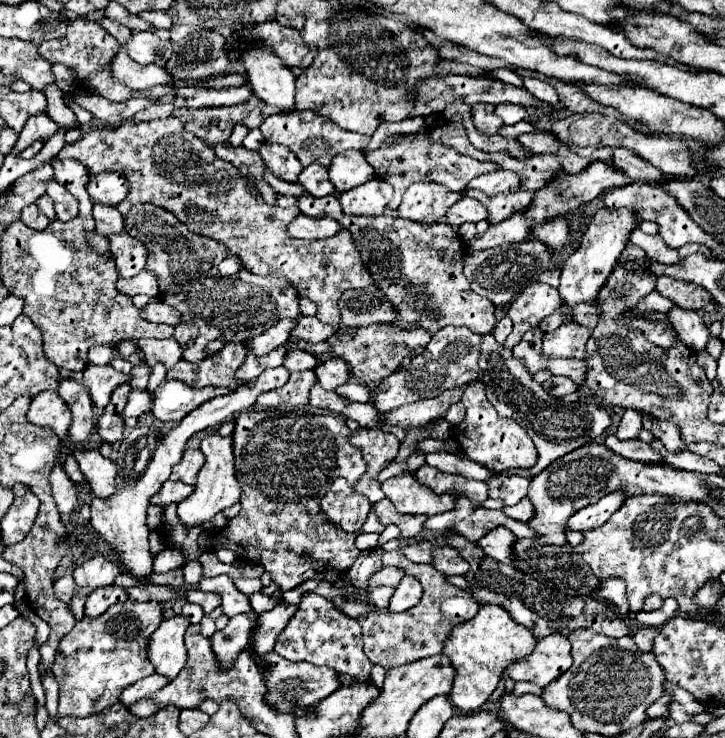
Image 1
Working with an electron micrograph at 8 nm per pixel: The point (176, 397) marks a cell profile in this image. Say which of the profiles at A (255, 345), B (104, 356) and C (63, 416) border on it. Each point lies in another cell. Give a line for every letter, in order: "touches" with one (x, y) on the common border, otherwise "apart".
A: apart
B: apart
C: apart

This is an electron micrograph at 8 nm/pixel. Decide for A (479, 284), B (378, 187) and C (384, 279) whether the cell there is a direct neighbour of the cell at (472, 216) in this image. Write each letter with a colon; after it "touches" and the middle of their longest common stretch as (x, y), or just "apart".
A: apart
B: apart
C: touches (449, 225)

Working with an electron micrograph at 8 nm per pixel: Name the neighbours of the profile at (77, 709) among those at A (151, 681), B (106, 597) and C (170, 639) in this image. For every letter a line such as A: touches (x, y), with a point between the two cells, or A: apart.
A: touches (133, 683)
B: touches (106, 610)
C: touches (146, 646)

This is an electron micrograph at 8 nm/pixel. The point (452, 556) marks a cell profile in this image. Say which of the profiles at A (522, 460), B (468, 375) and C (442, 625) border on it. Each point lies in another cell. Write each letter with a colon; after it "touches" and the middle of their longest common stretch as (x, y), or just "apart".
A: apart
B: apart
C: touches (438, 570)

